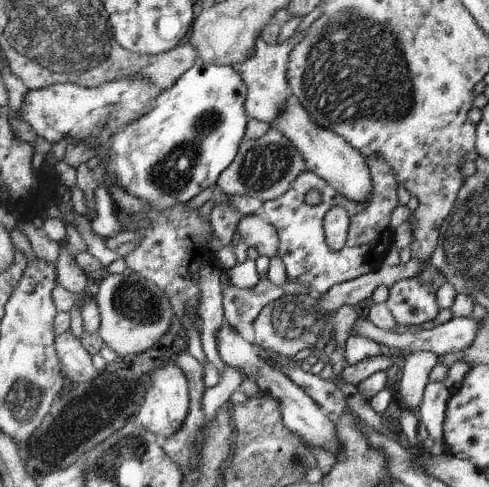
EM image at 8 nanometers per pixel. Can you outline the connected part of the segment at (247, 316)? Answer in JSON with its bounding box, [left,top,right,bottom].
[222,259,284,330]

